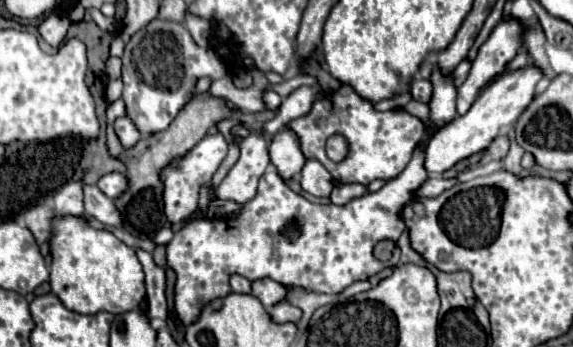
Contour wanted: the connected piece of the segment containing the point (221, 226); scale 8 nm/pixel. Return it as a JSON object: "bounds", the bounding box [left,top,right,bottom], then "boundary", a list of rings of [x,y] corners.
{"bounds":[167,148,427,326],"boundary":[[[421,148],[415,150],[411,162],[407,168],[395,178],[389,180],[379,192],[369,192],[361,198],[355,198],[343,206],[335,204],[313,204],[305,200],[303,196],[295,194],[275,170],[267,170],[259,178],[257,194],[251,202],[247,202],[239,216],[229,218],[203,218],[187,224],[183,230],[179,230],[173,240],[167,244],[167,260],[169,268],[175,270],[177,282],[175,282],[175,312],[183,326],[193,324],[201,316],[201,308],[215,300],[231,294],[229,278],[231,274],[247,276],[247,280],[261,280],[261,278],[273,278],[285,286],[299,286],[313,292],[325,292],[325,294],[337,294],[345,290],[349,284],[357,280],[369,280],[373,274],[381,272],[383,268],[393,268],[399,262],[399,250],[393,250],[391,260],[381,262],[373,256],[373,248],[381,240],[395,240],[405,232],[405,224],[401,220],[401,210],[405,204],[409,204],[415,196],[413,190],[417,190],[427,180],[427,170],[423,168],[425,152]]]}

